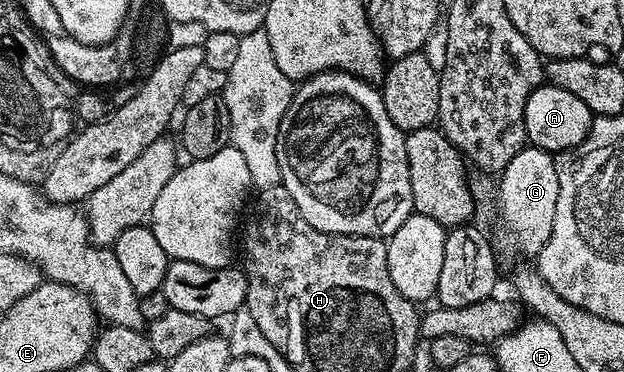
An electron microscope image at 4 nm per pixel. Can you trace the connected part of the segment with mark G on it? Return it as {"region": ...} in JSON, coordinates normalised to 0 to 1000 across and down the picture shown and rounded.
{"region":[[[841,390],[835,406],[824,411],[817,444],[811,444],[811,454],[800,462],[798,481],[801,481],[801,567],[808,575],[809,605],[821,618],[837,683],[848,691],[864,685],[875,648],[881,648],[881,616],[888,616],[888,562],[894,562],[894,454],[886,409]]]}

